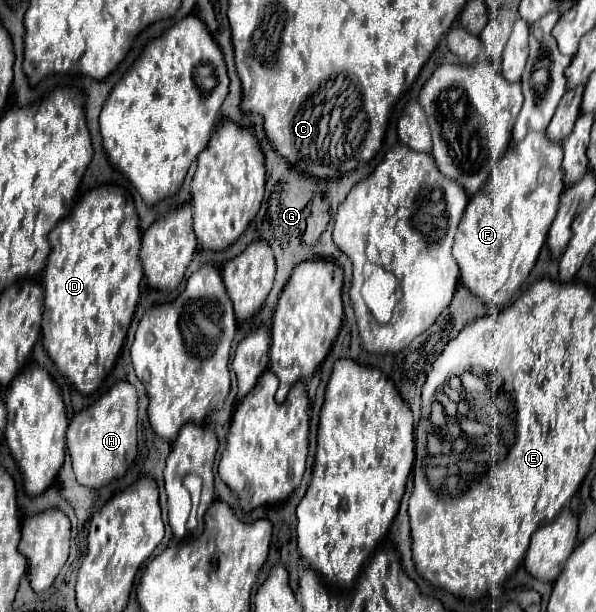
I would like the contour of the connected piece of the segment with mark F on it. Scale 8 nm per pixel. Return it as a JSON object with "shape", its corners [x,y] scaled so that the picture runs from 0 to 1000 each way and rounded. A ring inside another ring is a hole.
{"shape":[[[888,216],[871,235],[857,235],[851,242],[844,261],[837,261],[837,271],[824,284],[820,297],[797,320],[790,320],[780,350],[770,363],[770,376],[763,382],[760,422],[770,431],[773,461],[784,464],[784,471],[817,497],[844,500],[847,490],[854,493],[888,451],[891,438],[898,435],[904,408],[914,399],[921,369],[938,340],[938,320],[948,307],[941,261],[941,232],[921,229],[914,216]]]}

